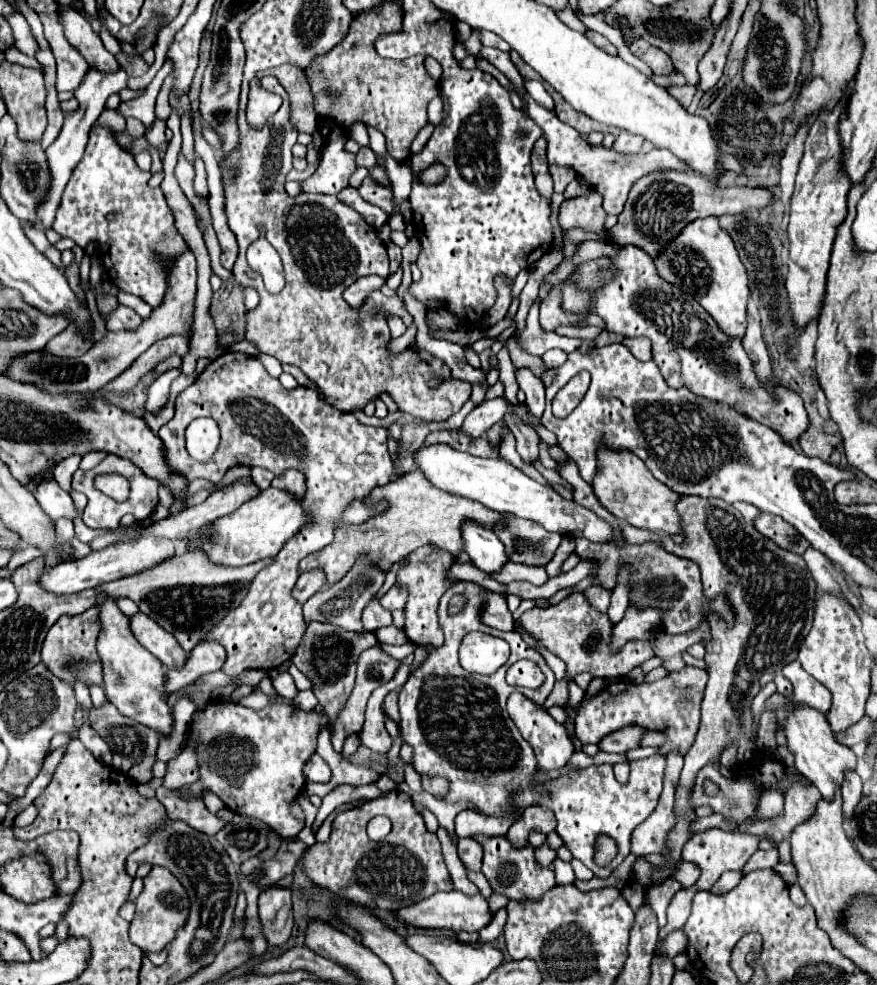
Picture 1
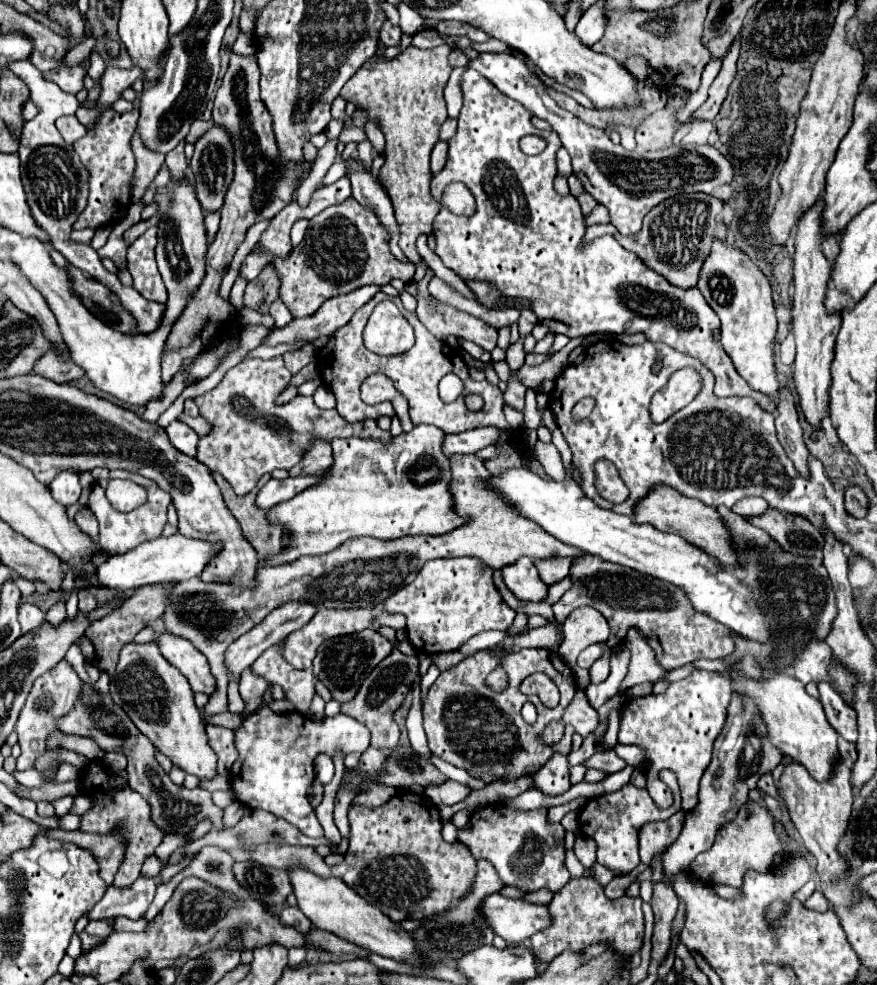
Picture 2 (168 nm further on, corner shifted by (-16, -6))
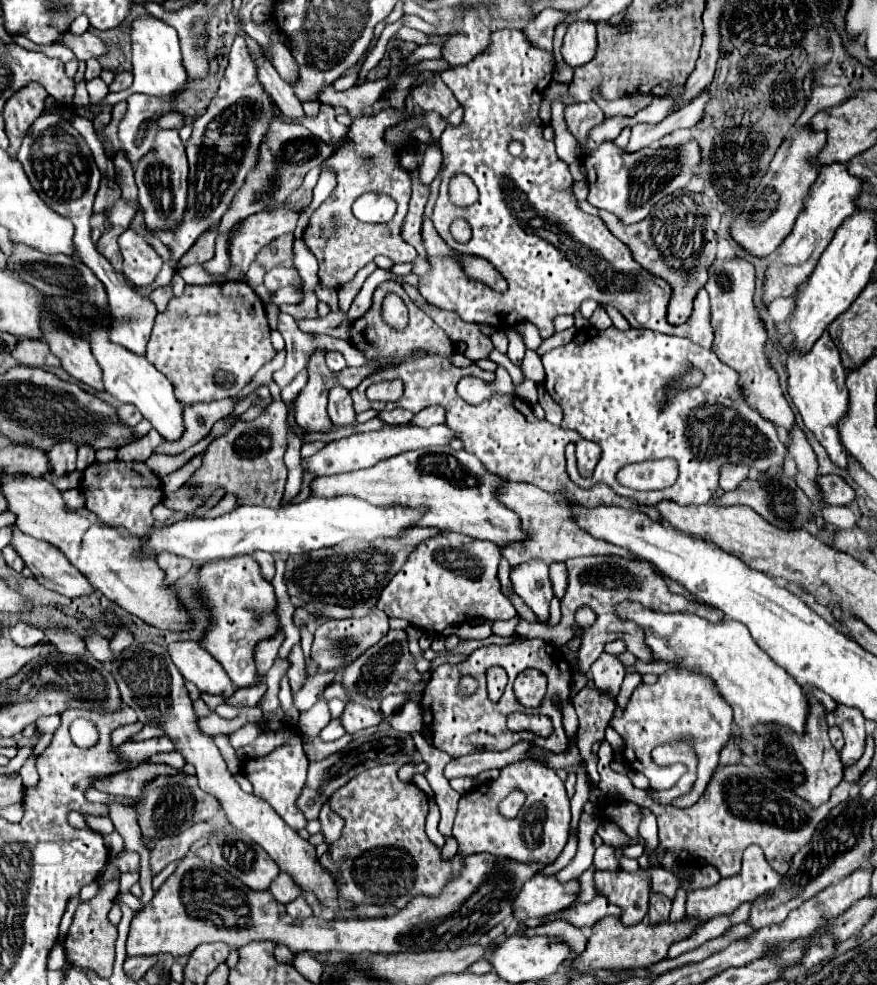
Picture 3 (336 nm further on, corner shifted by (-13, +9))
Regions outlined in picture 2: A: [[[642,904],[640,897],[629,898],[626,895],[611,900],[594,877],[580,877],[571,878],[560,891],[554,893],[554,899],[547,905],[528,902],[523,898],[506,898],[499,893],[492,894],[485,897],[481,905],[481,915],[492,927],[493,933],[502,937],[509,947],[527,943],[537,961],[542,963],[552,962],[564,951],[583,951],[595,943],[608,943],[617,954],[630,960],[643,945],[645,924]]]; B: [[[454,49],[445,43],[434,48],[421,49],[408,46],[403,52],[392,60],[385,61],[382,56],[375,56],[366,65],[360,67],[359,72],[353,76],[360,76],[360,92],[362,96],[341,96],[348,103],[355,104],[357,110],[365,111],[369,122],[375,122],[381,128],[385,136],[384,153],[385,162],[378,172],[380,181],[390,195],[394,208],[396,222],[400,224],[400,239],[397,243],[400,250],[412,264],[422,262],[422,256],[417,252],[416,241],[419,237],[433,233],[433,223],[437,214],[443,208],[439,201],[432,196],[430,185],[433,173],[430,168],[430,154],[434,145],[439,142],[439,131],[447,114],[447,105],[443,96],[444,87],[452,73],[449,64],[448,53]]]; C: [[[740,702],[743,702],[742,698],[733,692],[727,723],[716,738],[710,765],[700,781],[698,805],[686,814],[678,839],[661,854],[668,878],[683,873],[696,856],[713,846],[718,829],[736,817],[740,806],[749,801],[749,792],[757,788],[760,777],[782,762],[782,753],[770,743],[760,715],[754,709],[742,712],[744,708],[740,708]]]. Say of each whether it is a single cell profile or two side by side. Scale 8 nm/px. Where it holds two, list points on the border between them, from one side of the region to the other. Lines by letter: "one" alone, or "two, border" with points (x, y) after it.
A: two, border (547, 905), (551, 923), (537, 931), (527, 942)
B: one
C: one

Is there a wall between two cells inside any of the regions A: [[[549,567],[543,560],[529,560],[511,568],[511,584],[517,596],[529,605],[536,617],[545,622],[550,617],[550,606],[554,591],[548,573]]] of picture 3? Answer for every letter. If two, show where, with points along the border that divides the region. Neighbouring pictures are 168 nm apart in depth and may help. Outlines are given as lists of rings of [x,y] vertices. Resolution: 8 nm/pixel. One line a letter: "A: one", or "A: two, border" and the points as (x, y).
A: one

